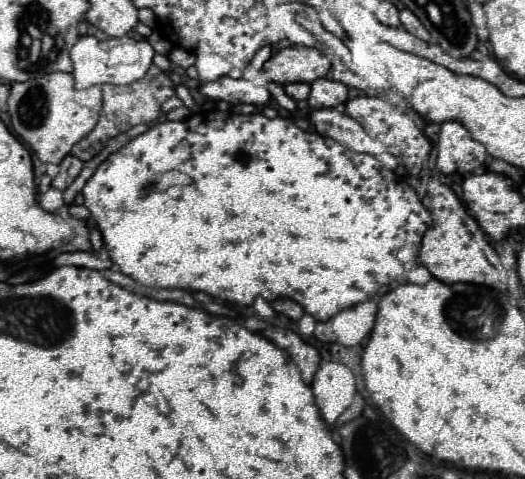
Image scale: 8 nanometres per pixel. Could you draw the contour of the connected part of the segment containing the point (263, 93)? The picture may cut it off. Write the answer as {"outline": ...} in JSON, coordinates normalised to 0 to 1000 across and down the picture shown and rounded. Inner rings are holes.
{"outline":[[[432,157],[390,169],[379,177],[379,194],[398,207],[425,207],[432,215],[482,215],[482,219],[505,219],[512,207],[512,190],[501,177],[482,177],[470,165],[440,165]]]}

